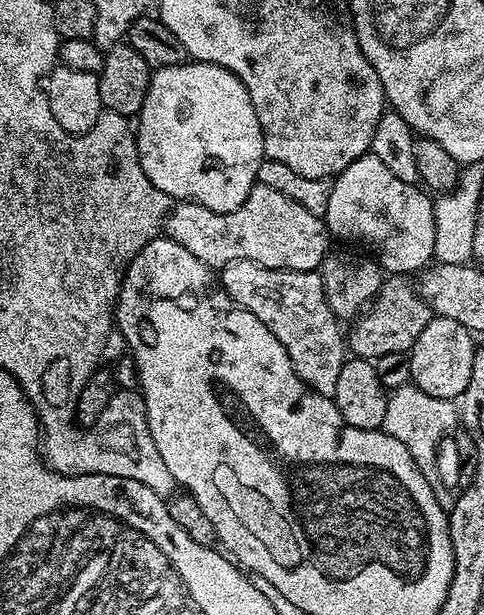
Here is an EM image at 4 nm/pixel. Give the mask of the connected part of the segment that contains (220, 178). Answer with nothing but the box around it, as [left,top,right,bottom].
[134,61,265,211]

